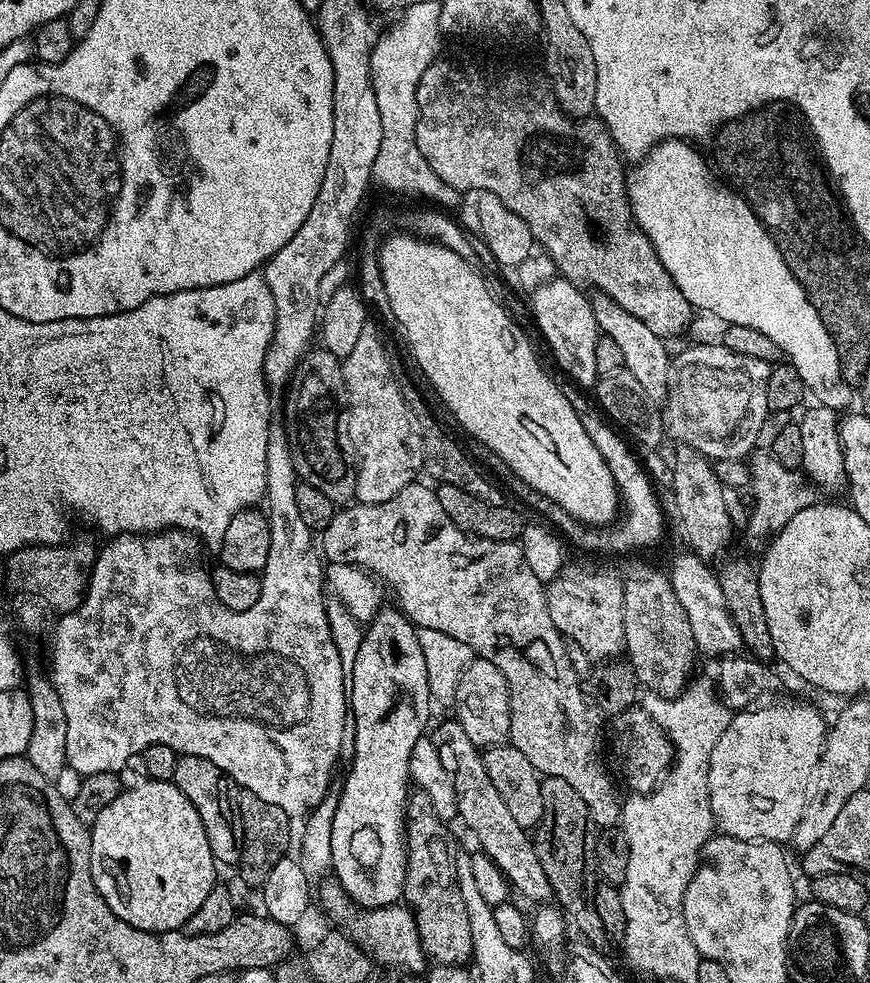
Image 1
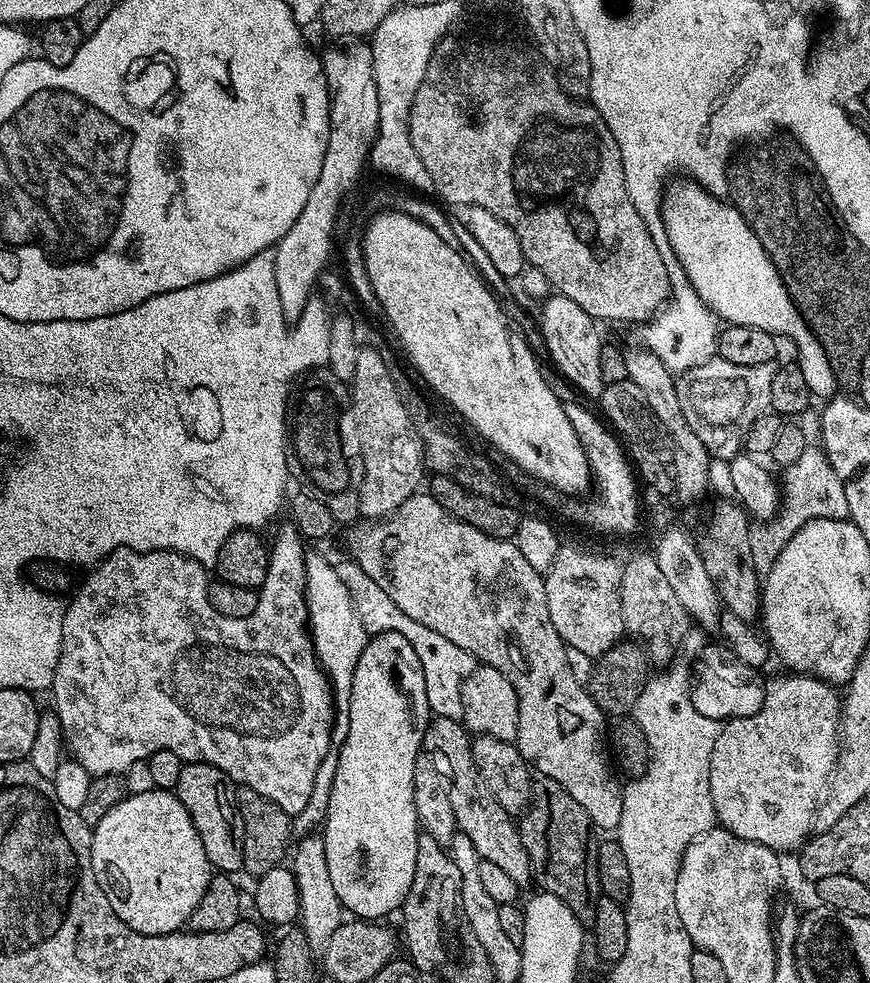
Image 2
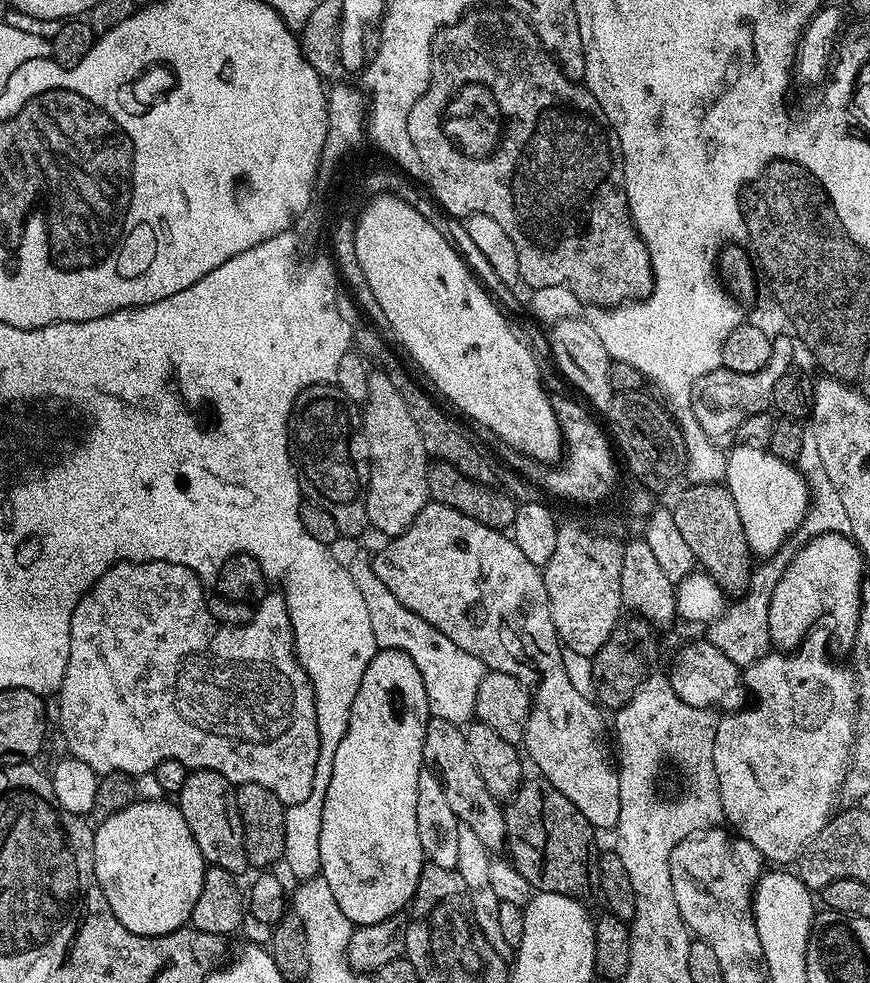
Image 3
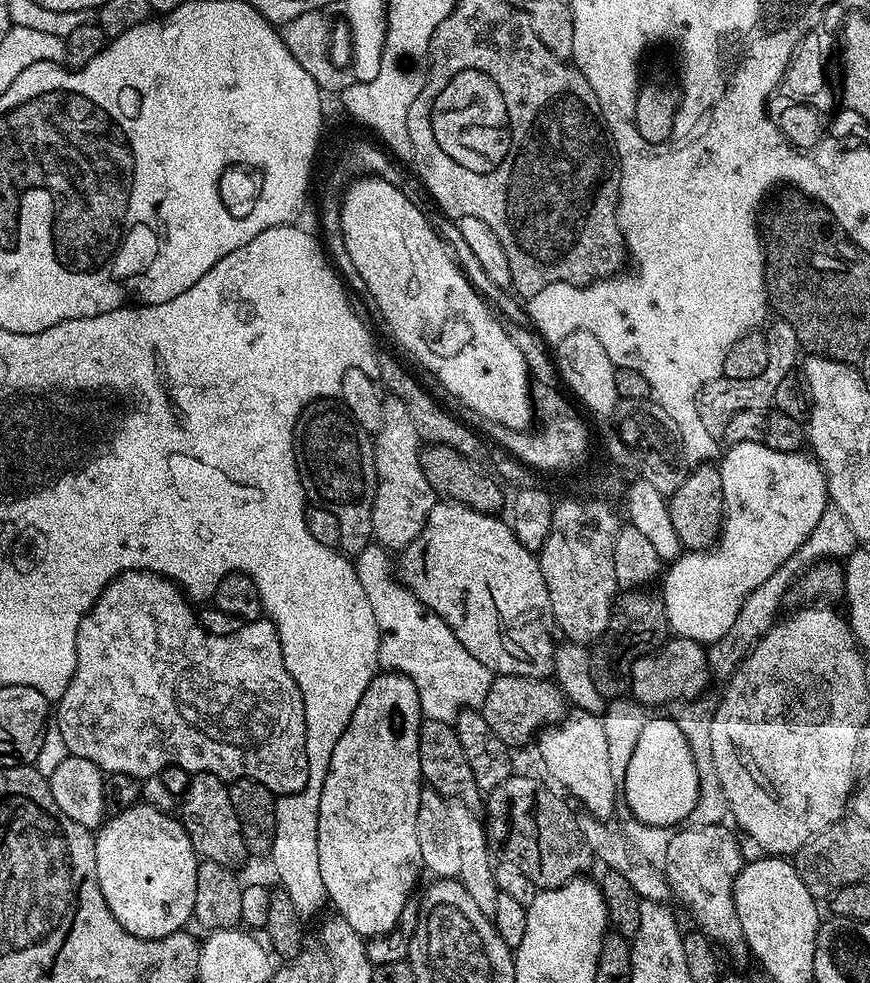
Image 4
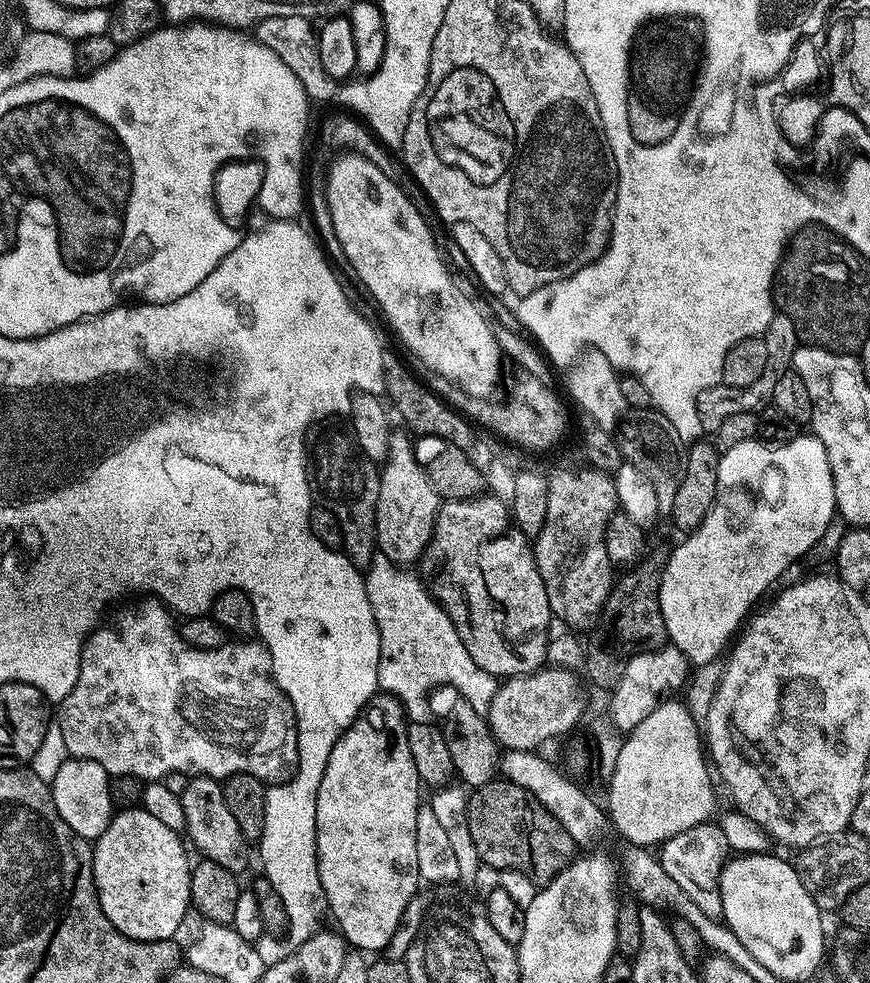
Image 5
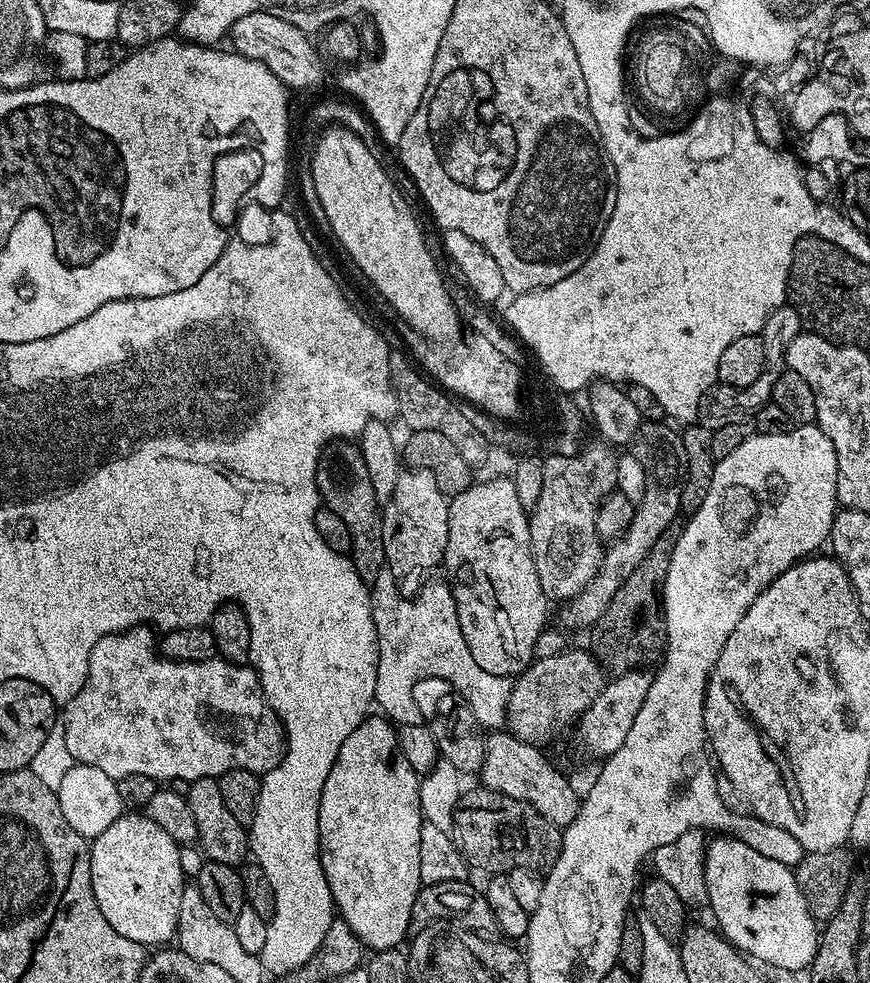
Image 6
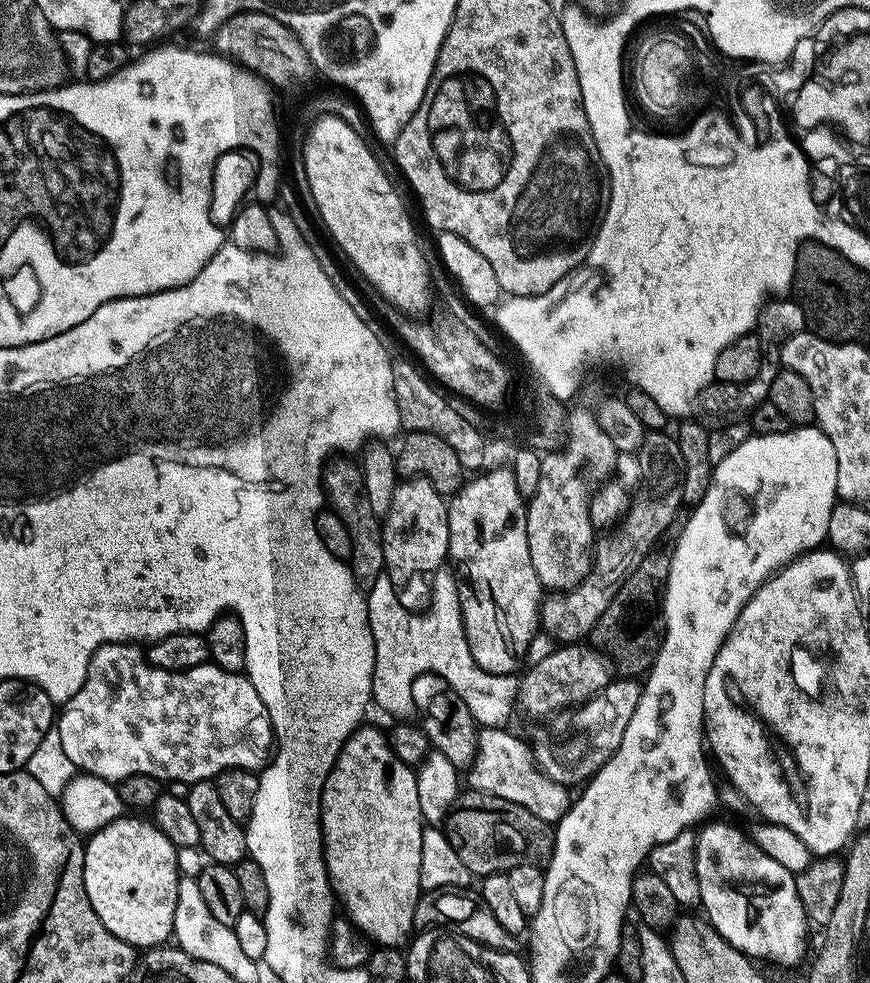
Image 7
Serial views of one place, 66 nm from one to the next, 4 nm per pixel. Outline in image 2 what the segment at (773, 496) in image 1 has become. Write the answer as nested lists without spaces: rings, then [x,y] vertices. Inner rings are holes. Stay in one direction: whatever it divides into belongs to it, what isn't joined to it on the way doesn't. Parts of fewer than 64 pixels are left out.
[[[814,406],[800,412],[796,423],[805,439],[806,450],[803,458],[785,469],[786,484],[782,486],[781,506],[776,516],[770,520],[764,530],[752,529],[750,534],[750,551],[753,553],[754,570],[761,578],[768,576],[790,539],[808,521],[818,518],[830,518],[831,520],[847,520],[850,518],[849,506],[847,505],[845,484],[838,478],[837,472],[828,462],[824,453],[824,439],[821,434],[821,411]]]

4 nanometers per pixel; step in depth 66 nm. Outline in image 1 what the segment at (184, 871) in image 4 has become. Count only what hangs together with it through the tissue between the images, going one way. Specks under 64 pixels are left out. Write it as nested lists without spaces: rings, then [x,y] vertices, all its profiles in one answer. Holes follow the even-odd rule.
[[[149,779],[142,782],[142,786],[123,789],[118,794],[118,798],[114,798],[114,802],[110,802],[110,806],[106,806],[106,810],[102,810],[102,814],[98,814],[98,818],[90,826],[90,831],[92,834],[90,870],[98,894],[102,894],[106,906],[110,906],[110,910],[114,910],[114,914],[118,914],[118,918],[122,918],[122,922],[140,928],[143,932],[175,932],[183,929],[190,914],[194,914],[194,910],[198,910],[198,906],[202,906],[202,902],[206,902],[206,894],[210,894],[210,890],[217,887],[218,865],[210,850],[210,842],[206,842],[206,830],[202,830],[202,818],[198,818],[198,810],[194,810],[194,806],[190,806],[190,798],[186,798],[186,794],[182,794],[182,790],[178,790],[178,786],[170,780]]]

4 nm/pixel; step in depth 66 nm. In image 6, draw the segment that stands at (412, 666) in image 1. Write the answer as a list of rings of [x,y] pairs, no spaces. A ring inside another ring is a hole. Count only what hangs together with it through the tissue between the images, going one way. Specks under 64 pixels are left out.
[[[380,714],[369,715],[360,723],[358,730],[354,730],[354,734],[350,734],[350,738],[346,738],[346,742],[342,742],[342,746],[338,750],[338,758],[334,758],[334,766],[330,770],[330,774],[326,774],[326,786],[322,790],[322,798],[318,806],[318,834],[320,835],[322,870],[326,874],[326,882],[330,886],[332,902],[339,919],[348,923],[350,930],[354,930],[360,943],[368,950],[384,952],[387,948],[400,948],[403,945],[403,940],[406,939],[405,941],[407,941],[410,936],[414,898],[419,894],[422,887],[418,846],[422,838],[422,826],[426,821],[423,814],[420,813],[420,781],[421,777],[412,769],[410,762],[406,762],[406,758],[394,743],[393,721]]]

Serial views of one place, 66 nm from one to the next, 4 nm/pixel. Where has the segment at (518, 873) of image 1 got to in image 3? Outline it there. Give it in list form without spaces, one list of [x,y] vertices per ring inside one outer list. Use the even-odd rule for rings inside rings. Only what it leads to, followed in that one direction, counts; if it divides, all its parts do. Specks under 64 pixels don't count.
[[[432,716],[425,726],[422,739],[424,741],[424,755],[426,764],[431,771],[440,777],[442,786],[446,790],[446,798],[450,807],[460,819],[460,823],[470,826],[474,830],[482,846],[488,848],[489,853],[505,847],[504,843],[504,810],[501,801],[486,790],[486,782],[482,782],[482,774],[478,774],[478,766],[470,758],[470,750],[466,746],[465,729],[454,722],[446,722],[446,718]]]

